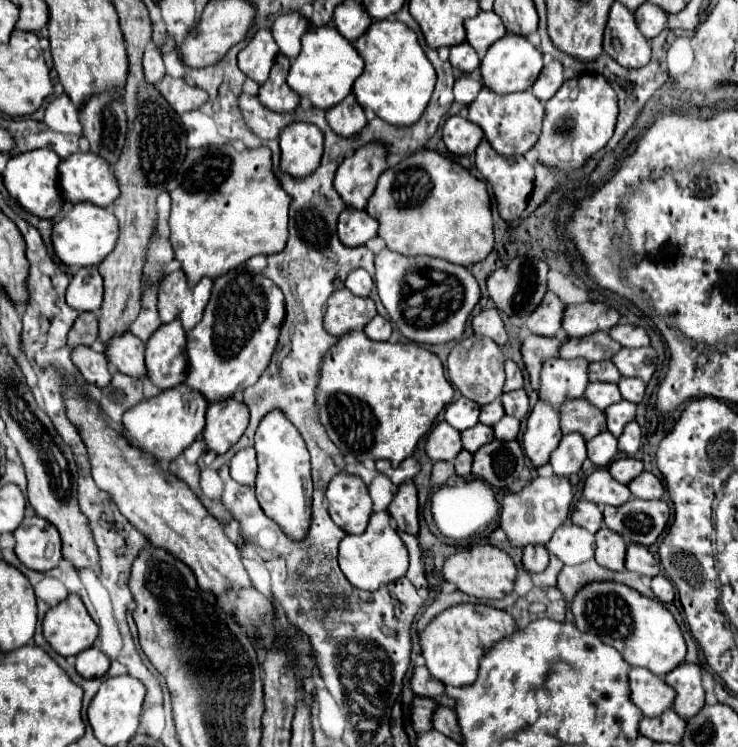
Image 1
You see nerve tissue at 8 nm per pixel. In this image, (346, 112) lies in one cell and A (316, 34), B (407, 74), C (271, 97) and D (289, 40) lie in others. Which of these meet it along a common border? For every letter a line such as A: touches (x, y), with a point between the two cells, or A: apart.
A: touches (339, 102)
B: touches (358, 101)
C: apart
D: apart

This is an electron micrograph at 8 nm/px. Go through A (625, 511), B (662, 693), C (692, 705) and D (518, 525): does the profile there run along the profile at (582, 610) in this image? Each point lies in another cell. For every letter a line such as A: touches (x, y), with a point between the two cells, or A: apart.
A: apart
B: touches (647, 669)
C: touches (673, 668)
D: apart

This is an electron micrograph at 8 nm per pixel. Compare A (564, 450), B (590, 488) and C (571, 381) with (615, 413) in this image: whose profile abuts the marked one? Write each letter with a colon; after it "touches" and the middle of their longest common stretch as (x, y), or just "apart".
A: apart
B: apart
C: apart

